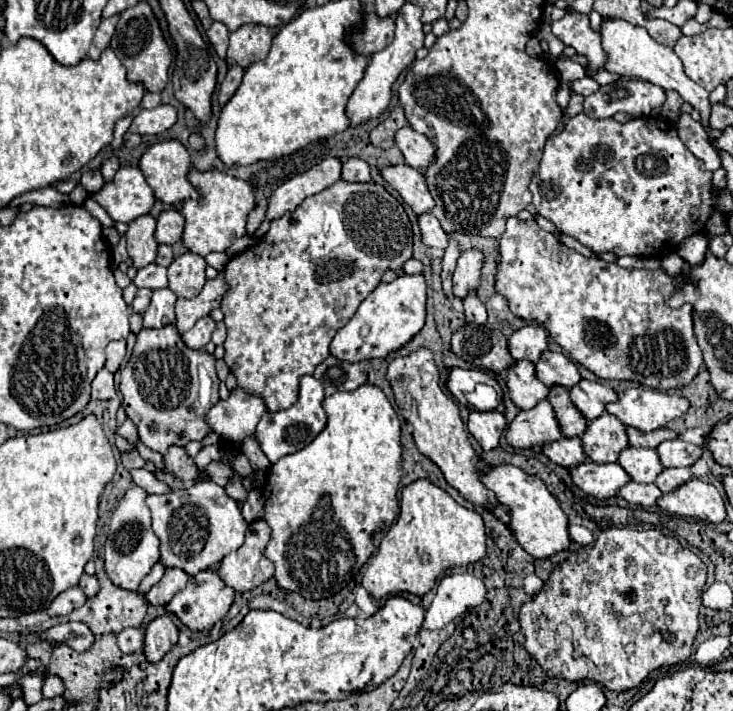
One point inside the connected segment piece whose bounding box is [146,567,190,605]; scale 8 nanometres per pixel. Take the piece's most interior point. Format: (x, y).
(174, 580)

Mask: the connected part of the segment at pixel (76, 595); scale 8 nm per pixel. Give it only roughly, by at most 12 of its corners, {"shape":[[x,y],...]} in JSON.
{"shape":[[82,587],[60,593],[46,609],[50,617],[82,607],[88,597]]}

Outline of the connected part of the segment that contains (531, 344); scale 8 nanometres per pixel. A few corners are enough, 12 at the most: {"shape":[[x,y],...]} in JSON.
{"shape":[[526,325],[508,337],[510,355],[536,363],[548,349],[542,325]]}

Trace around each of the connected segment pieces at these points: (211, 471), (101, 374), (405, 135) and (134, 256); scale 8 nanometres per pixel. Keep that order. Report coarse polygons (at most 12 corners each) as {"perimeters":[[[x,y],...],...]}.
{"perimeters":[[[212,461],[206,467],[214,483],[226,485],[232,469]],[[104,367],[92,381],[92,399],[114,399],[114,375]],[[412,127],[396,133],[396,145],[414,169],[436,161],[436,145]],[[134,219],[128,227],[128,255],[136,269],[156,259],[156,219]]]}

